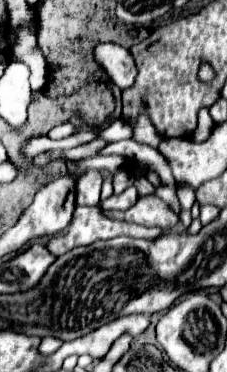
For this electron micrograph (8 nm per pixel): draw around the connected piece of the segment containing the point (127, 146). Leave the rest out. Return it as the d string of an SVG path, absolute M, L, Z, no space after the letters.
M125 139L108 144L99 154L122 155L129 159L145 163L149 170L155 171L159 175L163 183L160 188L156 190L156 194L158 194L164 202L168 200L168 202L176 208L176 212L180 212L179 200L174 193L176 181L168 162L157 149L148 145L139 144L132 139Z

